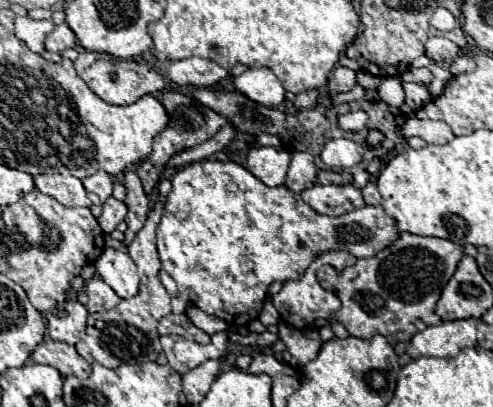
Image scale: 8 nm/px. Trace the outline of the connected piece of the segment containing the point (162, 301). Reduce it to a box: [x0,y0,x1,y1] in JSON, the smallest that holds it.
[76,204,170,368]

